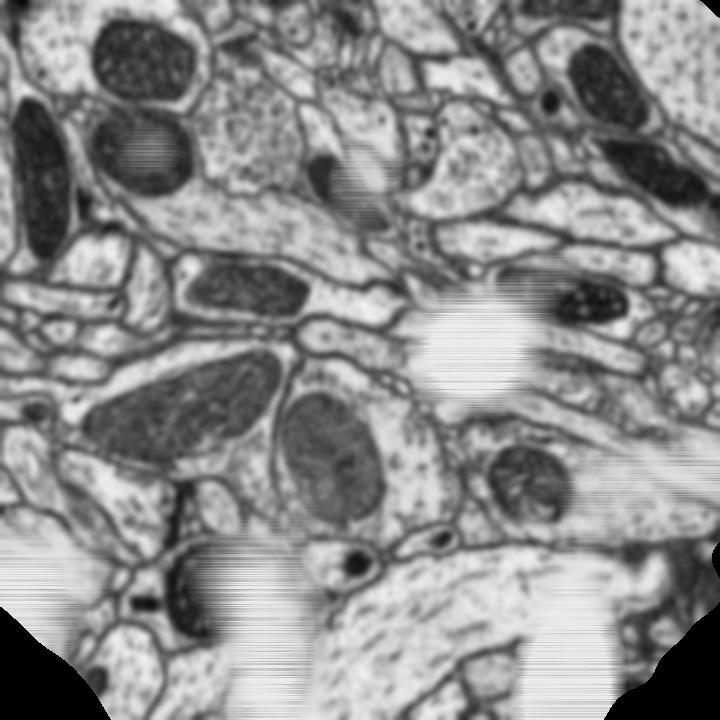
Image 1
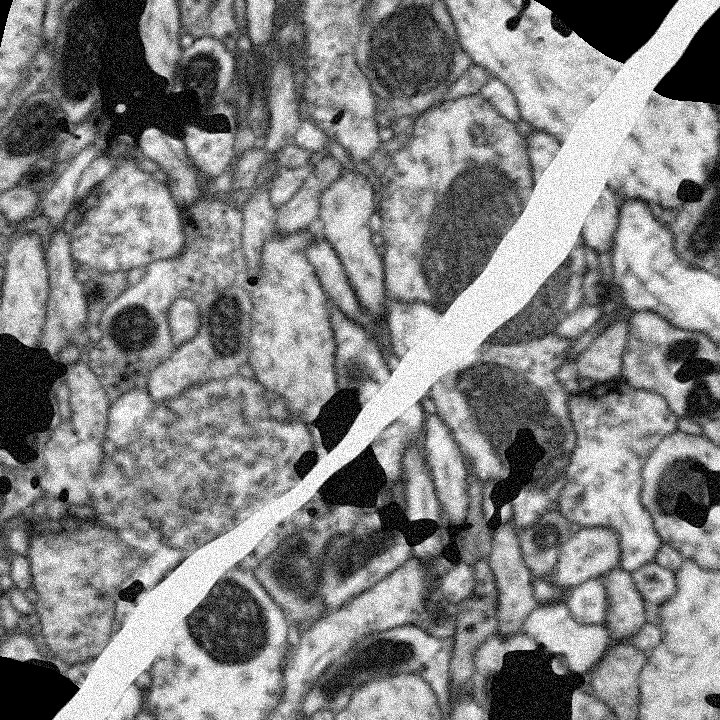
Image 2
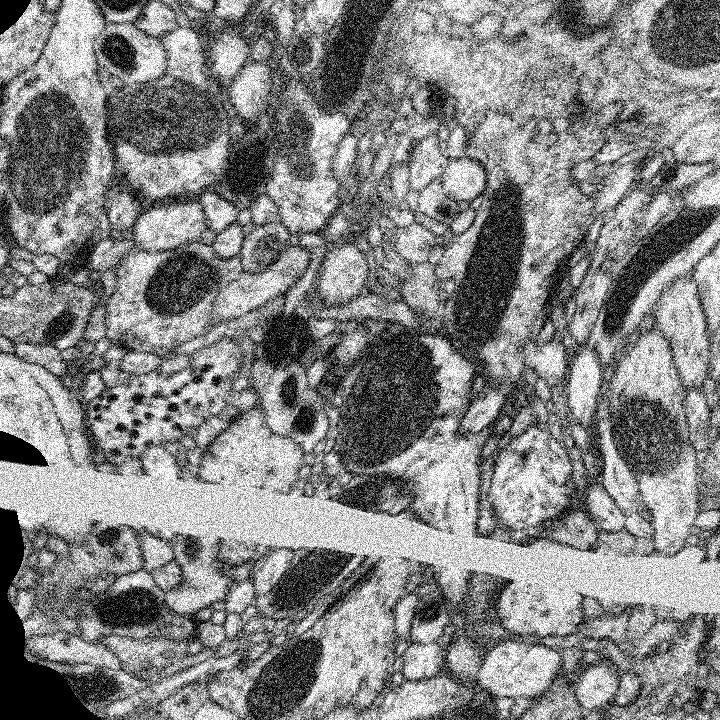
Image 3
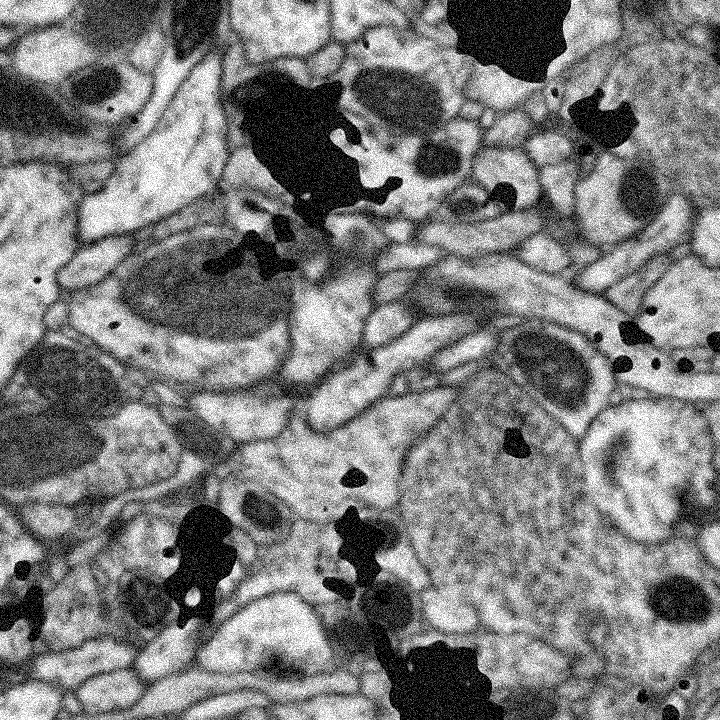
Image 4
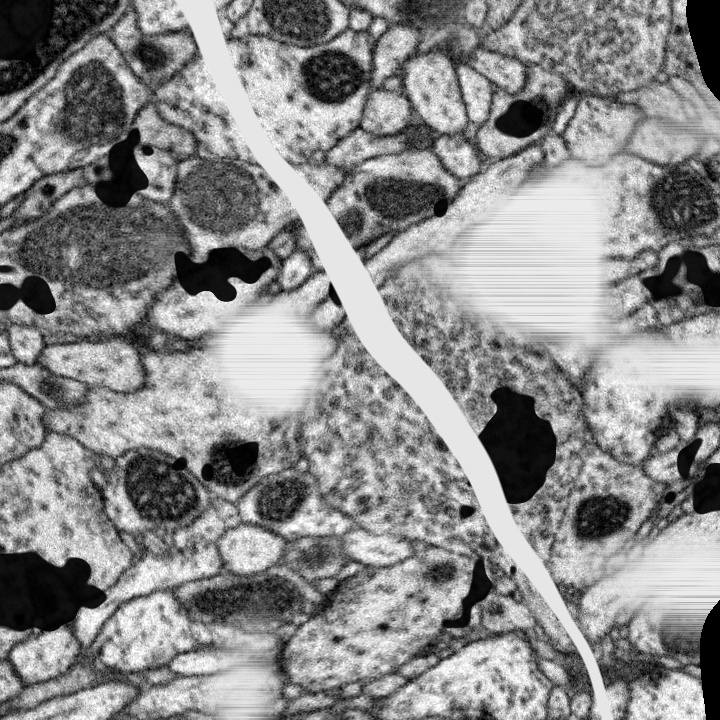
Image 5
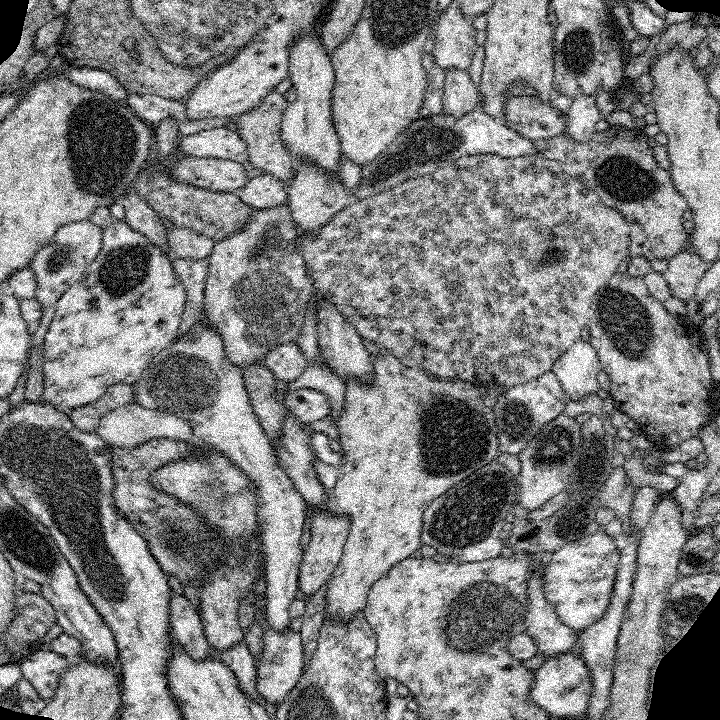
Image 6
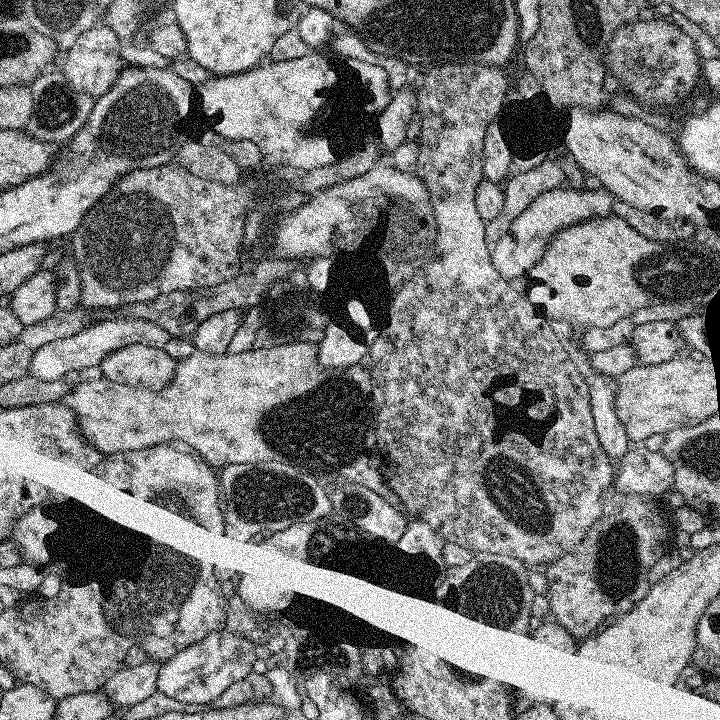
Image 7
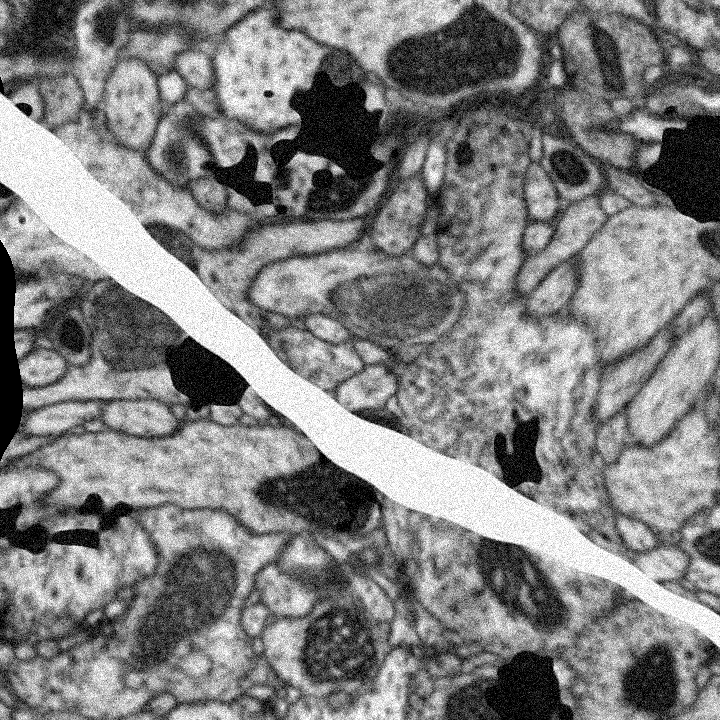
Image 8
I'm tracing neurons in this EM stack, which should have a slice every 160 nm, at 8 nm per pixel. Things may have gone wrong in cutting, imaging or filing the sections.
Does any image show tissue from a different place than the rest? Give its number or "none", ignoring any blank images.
3

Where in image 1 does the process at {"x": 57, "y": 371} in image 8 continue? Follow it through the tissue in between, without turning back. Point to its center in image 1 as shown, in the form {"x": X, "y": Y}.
{"x": 350, "y": 450}

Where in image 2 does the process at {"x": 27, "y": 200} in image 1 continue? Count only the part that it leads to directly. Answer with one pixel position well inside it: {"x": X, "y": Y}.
{"x": 405, "y": 649}

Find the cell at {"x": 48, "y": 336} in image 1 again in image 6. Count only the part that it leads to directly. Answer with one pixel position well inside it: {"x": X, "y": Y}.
{"x": 261, "y": 192}

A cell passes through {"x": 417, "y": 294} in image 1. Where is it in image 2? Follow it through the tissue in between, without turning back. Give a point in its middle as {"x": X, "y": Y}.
{"x": 303, "y": 207}

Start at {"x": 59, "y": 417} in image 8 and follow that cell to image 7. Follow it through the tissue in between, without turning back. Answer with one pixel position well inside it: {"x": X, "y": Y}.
{"x": 88, "y": 347}

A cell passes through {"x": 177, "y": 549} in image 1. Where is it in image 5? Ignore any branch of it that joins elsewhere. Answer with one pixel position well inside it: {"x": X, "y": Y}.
{"x": 156, "y": 59}

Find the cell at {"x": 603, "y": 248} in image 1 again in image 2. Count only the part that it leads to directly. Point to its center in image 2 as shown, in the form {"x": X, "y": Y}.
{"x": 159, "y": 30}

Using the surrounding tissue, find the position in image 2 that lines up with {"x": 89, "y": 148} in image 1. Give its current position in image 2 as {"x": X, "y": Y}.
{"x": 317, "y": 645}

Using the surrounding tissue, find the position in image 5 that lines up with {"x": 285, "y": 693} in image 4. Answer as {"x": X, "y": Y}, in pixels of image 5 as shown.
{"x": 201, "y": 677}

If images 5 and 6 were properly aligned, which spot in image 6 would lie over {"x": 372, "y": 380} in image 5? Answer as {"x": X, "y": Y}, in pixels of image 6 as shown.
{"x": 424, "y": 286}

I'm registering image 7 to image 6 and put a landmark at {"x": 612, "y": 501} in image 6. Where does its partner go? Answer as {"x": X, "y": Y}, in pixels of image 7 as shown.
{"x": 311, "y": 646}

